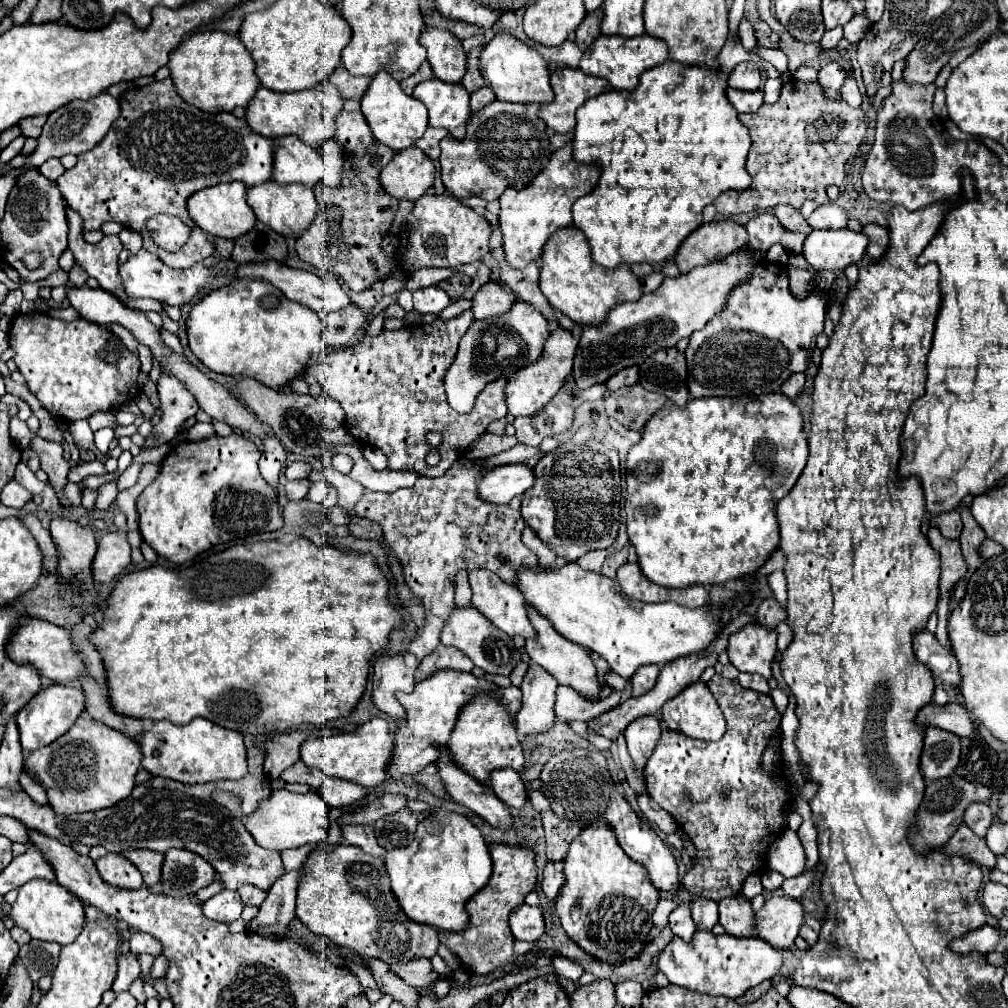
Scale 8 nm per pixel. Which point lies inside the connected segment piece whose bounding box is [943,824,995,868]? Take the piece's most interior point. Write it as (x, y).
(965, 843)

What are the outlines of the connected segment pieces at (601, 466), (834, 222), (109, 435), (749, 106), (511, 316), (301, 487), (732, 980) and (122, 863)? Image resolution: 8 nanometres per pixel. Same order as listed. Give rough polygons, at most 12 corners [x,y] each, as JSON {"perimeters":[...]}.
{"perimeters":[[[597,440],[535,466],[525,524],[567,562],[615,542],[621,470]],[[835,202],[819,206],[807,222],[815,230],[847,228],[849,214]],[[113,428],[95,432],[95,446],[99,452],[108,452],[115,438]],[[727,88],[727,98],[737,112],[757,112],[763,92]],[[517,300],[475,320],[445,376],[459,414],[487,382],[537,362],[547,320]],[[309,480],[285,484],[287,500],[303,500],[309,490]],[[673,938],[659,970],[675,986],[739,998],[783,966],[761,938]],[[121,854],[97,864],[101,878],[117,888],[143,886],[141,872]]]}

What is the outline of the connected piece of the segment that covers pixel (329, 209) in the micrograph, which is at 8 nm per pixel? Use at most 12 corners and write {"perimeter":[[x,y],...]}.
{"perimeter":[[395,150],[345,154],[341,186],[297,240],[303,262],[355,292],[395,266],[381,250],[399,200],[379,184]]}

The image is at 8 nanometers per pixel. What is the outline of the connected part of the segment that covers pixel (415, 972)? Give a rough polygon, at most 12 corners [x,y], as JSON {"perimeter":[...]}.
{"perimeter":[[429,960],[393,964],[391,970],[417,990],[433,986],[439,974]]}

